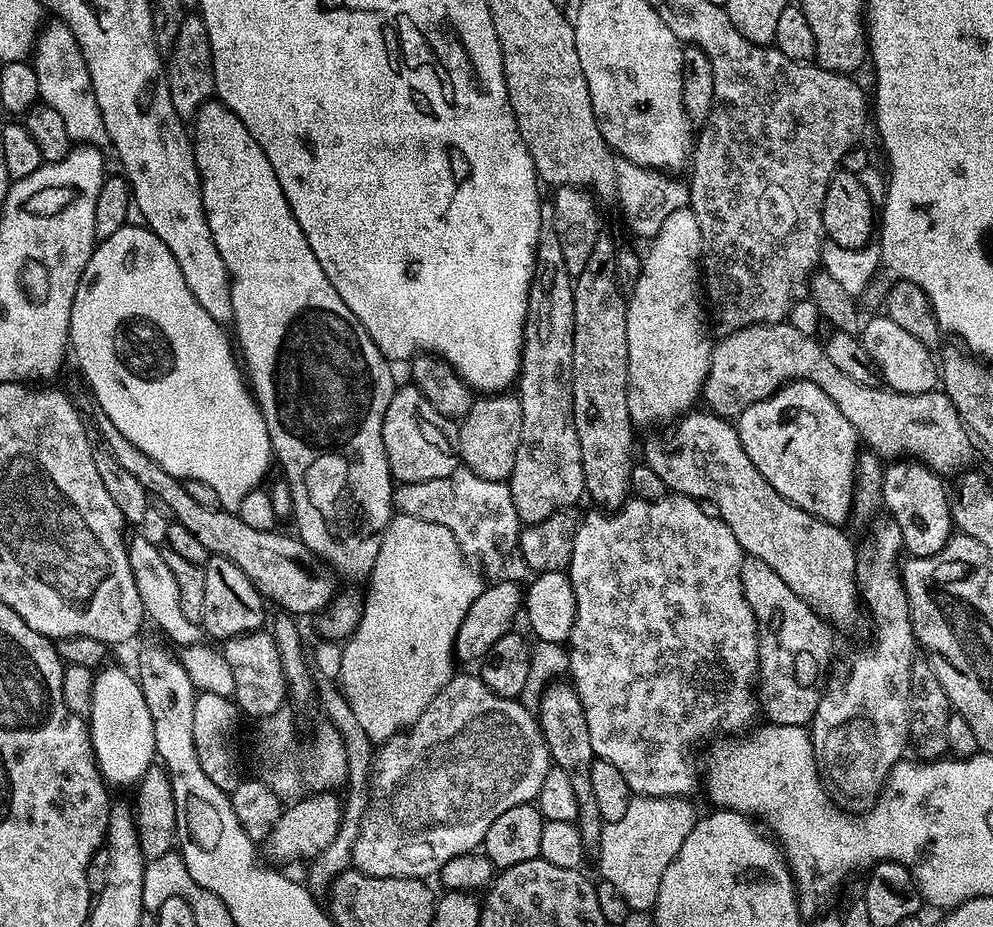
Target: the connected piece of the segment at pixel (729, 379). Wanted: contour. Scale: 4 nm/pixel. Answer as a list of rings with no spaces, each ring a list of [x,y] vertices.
[[[787,322],[778,324],[751,324],[748,328],[740,328],[736,332],[729,332],[721,335],[715,341],[712,350],[712,361],[708,367],[702,400],[715,415],[725,418],[739,417],[741,412],[748,409],[749,404],[764,400],[772,395],[784,383],[790,380],[809,380],[818,386],[842,410],[846,422],[854,426],[857,437],[864,440],[869,449],[881,458],[915,458],[921,464],[926,464],[934,471],[941,474],[949,474],[955,468],[963,469],[968,455],[972,452],[973,437],[967,428],[964,427],[962,418],[950,402],[950,398],[943,390],[933,390],[920,394],[906,394],[905,392],[893,392],[884,386],[873,386],[854,382],[826,355],[823,343],[816,336],[802,334],[802,330],[794,330],[794,326]]]

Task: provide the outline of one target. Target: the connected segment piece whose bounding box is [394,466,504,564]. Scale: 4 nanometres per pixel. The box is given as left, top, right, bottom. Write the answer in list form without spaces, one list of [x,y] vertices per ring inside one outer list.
[[[461,466],[445,477],[413,484],[397,483],[394,488],[394,504],[405,516],[446,526],[460,543],[465,556],[482,564],[488,560],[488,488],[500,488],[503,482],[478,478],[478,474]]]

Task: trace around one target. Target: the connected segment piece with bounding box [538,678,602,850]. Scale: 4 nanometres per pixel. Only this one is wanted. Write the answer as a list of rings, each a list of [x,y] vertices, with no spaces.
[[[557,678],[540,693],[538,701],[538,721],[545,744],[549,748],[551,763],[566,774],[568,785],[574,790],[578,827],[585,849],[592,850],[599,845],[602,821],[598,814],[598,802],[594,802],[594,790],[590,786],[590,766],[595,757],[590,744],[589,727],[586,711],[583,710],[582,698],[578,698],[576,685],[564,678]]]

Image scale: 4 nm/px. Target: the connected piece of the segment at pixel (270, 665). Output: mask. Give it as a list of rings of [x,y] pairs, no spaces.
[[[257,630],[244,632],[241,636],[232,636],[222,644],[222,653],[231,673],[234,674],[234,699],[236,707],[241,713],[248,716],[275,717],[281,711],[280,706],[286,702],[286,685],[282,674],[282,658],[278,658],[278,646],[274,642],[271,631]]]

